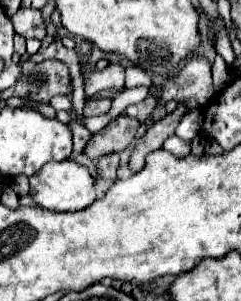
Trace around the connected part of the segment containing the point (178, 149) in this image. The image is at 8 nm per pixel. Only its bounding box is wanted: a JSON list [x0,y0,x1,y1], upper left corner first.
[163,135,191,157]

